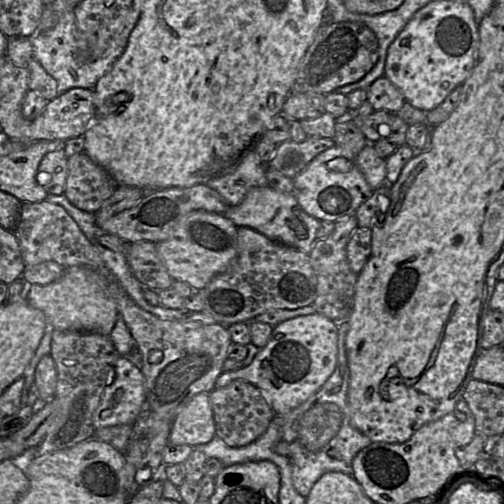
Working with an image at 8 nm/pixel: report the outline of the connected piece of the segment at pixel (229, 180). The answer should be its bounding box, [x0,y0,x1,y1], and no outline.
[206,151,267,205]

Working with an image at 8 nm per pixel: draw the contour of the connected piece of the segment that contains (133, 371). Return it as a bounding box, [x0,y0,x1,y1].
[94,356,145,428]

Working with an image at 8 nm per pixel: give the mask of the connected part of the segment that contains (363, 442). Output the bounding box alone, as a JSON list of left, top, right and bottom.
[277,322,372,498]

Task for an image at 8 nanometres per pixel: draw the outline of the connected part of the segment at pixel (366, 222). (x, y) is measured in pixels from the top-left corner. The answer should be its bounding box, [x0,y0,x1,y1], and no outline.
[354,182,391,228]

